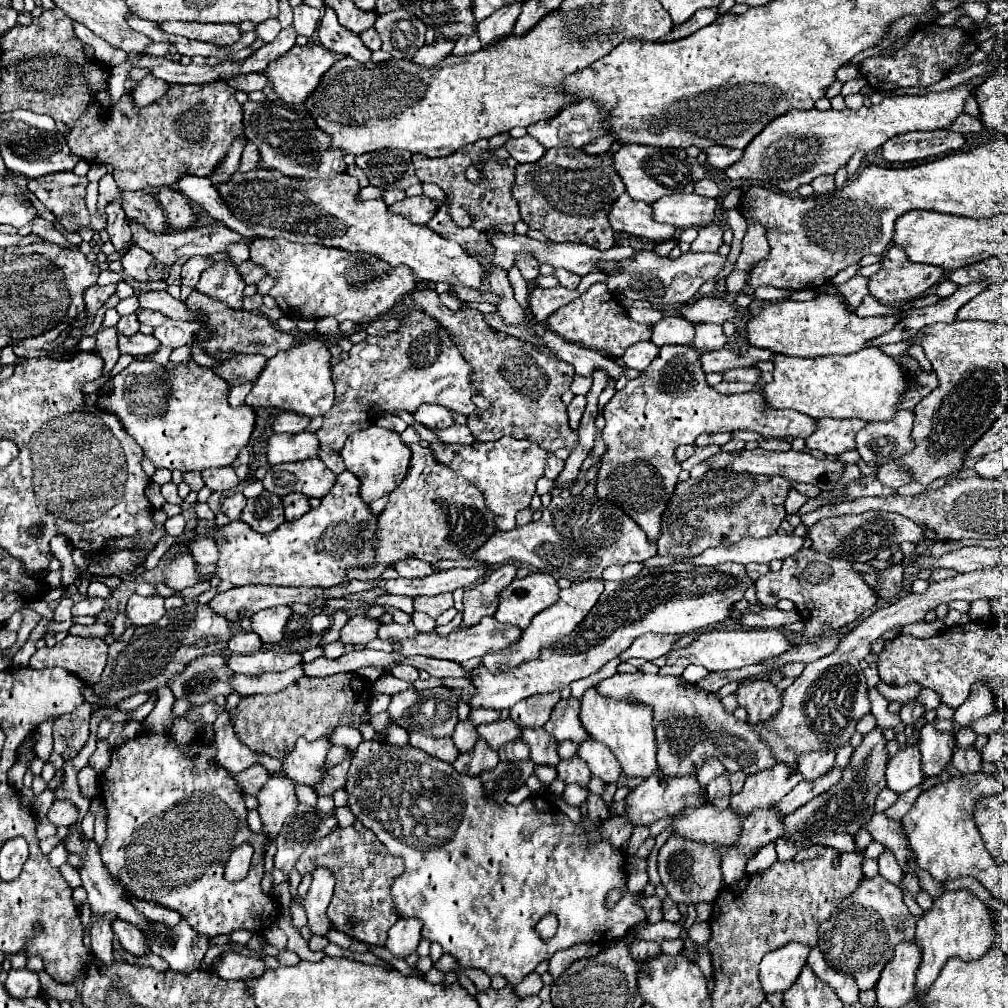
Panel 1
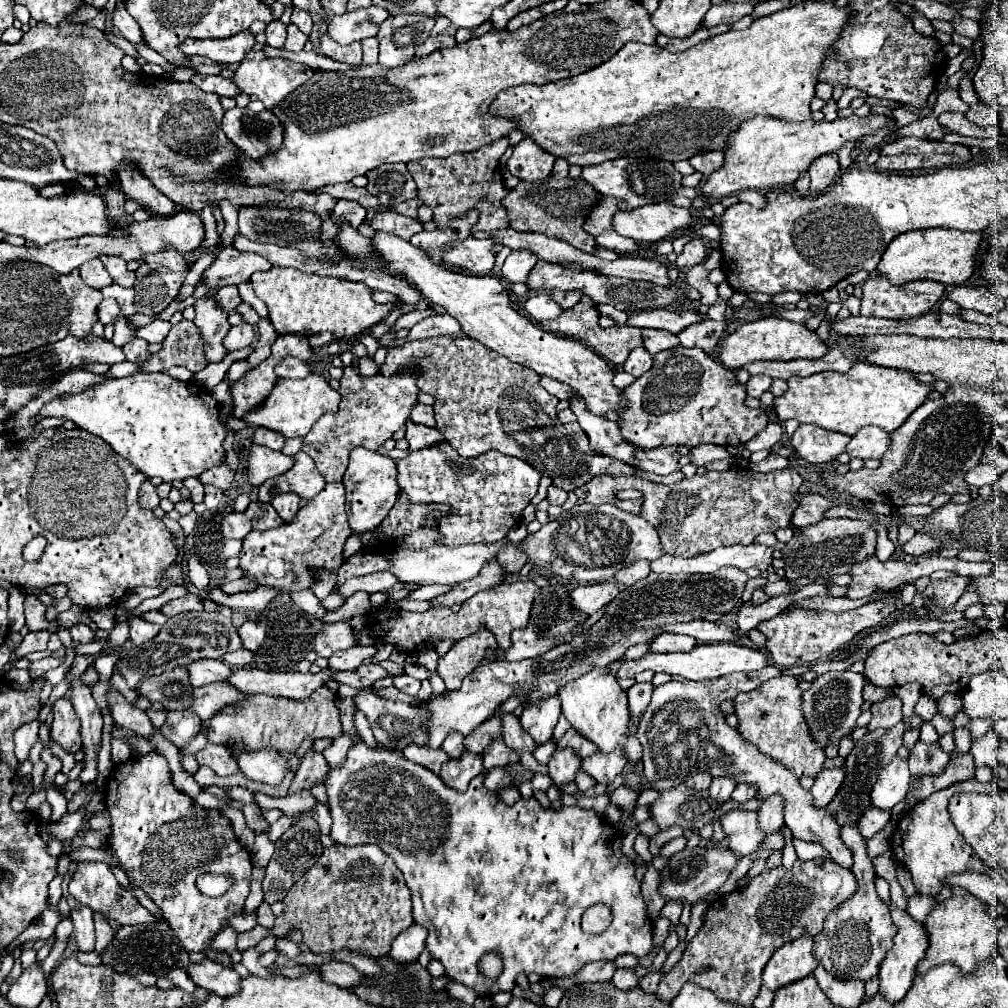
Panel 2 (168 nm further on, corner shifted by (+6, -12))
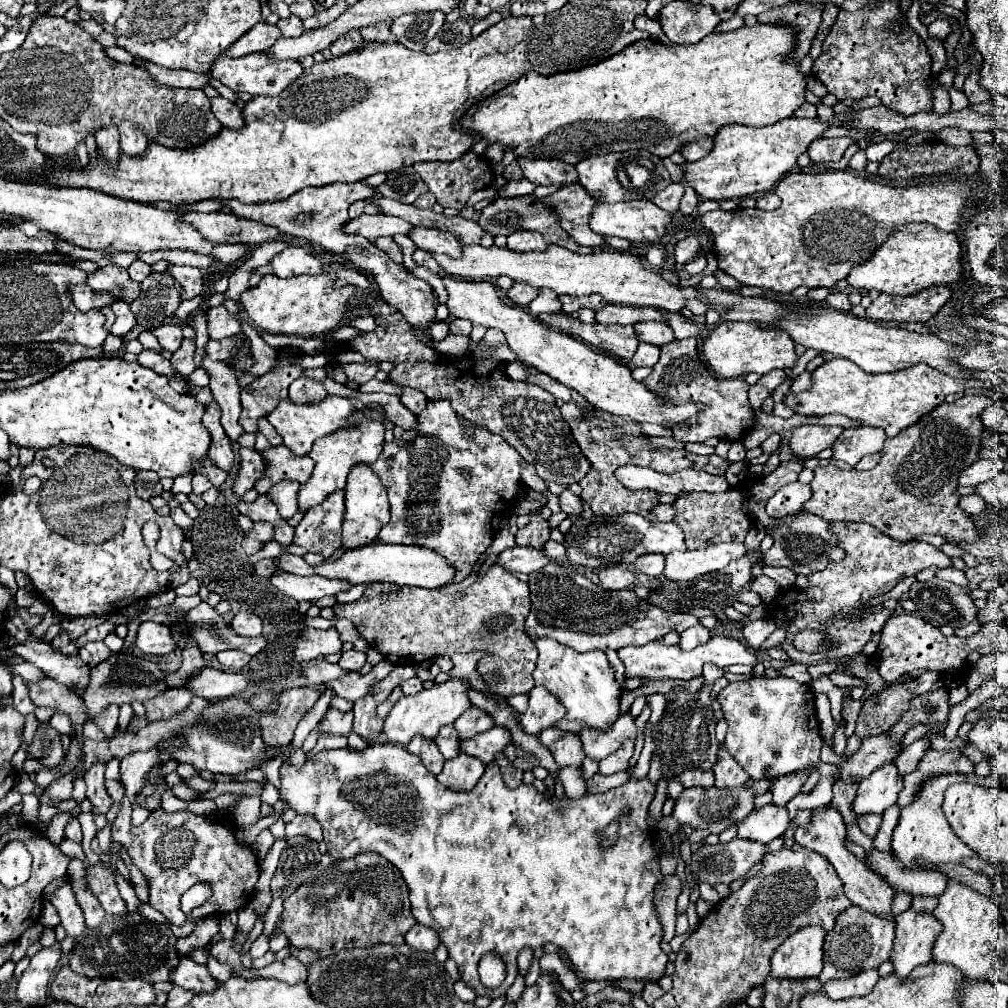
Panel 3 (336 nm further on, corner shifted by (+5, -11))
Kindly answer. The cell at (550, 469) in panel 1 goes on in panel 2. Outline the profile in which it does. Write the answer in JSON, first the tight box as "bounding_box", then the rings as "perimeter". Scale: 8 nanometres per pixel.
{"bounding_box":[548,486,568,506],"perimeter":[[[550,486],[548,488],[548,502],[550,504],[558,504],[558,506],[562,506],[564,502],[566,502],[566,498],[568,498],[568,492],[564,492],[564,490],[560,490],[560,488],[556,488],[556,486]]]}

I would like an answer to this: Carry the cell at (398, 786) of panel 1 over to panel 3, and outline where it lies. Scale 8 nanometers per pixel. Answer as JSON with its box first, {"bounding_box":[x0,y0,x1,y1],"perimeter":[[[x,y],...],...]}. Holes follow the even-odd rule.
{"bounding_box":[281,743,667,999],"perimeter":[[[373,743],[367,745],[363,751],[351,751],[349,747],[345,749],[333,749],[333,751],[321,751],[317,753],[311,761],[307,761],[301,769],[295,767],[281,767],[281,799],[293,807],[297,813],[309,813],[313,817],[317,817],[317,821],[323,827],[323,839],[327,843],[327,851],[329,855],[333,855],[335,859],[351,859],[355,857],[359,851],[375,851],[379,855],[383,855],[387,861],[391,861],[403,875],[407,887],[409,887],[409,901],[411,901],[411,911],[417,919],[417,923],[423,923],[431,929],[437,931],[439,941],[447,947],[449,957],[457,963],[461,981],[465,985],[469,985],[477,995],[489,995],[491,999],[497,999],[501,995],[505,995],[505,991],[513,985],[515,977],[517,977],[517,955],[525,949],[537,949],[543,947],[545,943],[553,943],[561,949],[567,951],[571,963],[577,967],[577,973],[585,979],[621,979],[621,977],[629,977],[629,979],[651,979],[651,981],[659,981],[663,977],[665,971],[665,963],[667,963],[667,955],[661,951],[659,943],[663,937],[663,929],[657,921],[657,915],[653,911],[653,887],[655,883],[663,877],[659,871],[659,863],[657,863],[657,853],[653,849],[653,839],[647,827],[647,809],[649,803],[653,801],[655,795],[655,787],[647,781],[647,779],[629,779],[625,785],[611,789],[607,793],[601,795],[583,795],[581,799],[545,799],[541,793],[535,791],[533,785],[519,785],[517,789],[509,789],[505,787],[505,783],[501,781],[501,771],[497,763],[489,763],[485,767],[483,777],[477,781],[477,785],[471,791],[459,793],[459,791],[451,791],[447,787],[443,787],[437,777],[433,773],[429,773],[425,769],[425,765],[421,763],[421,759],[413,753],[409,753],[407,749],[403,749],[401,745],[389,745],[389,743]],[[629,809],[627,819],[621,821],[619,825],[619,837],[613,845],[603,847],[601,845],[601,833],[605,831],[605,827],[609,823],[613,823],[617,819],[617,815]],[[487,951],[497,951],[501,953],[505,965],[507,965],[507,977],[505,981],[497,987],[497,989],[487,989],[481,985],[479,975],[477,975],[477,963],[481,959],[483,953]]]}

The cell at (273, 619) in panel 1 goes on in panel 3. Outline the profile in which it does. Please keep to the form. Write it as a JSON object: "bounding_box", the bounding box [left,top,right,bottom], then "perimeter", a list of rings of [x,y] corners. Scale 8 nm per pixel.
{"bounding_box":[231,611,261,637],"perimeter":[[[247,611],[237,613],[231,621],[231,627],[237,635],[243,635],[243,637],[259,637],[261,635],[261,619]]]}

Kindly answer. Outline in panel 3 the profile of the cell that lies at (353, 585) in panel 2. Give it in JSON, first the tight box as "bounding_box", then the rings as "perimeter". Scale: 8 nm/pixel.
{"bounding_box":[271,573,351,601],"perimeter":[[[289,573],[271,577],[271,583],[295,601],[317,601],[321,597],[335,597],[339,591],[351,589],[349,581],[327,581],[327,577],[299,577]]]}

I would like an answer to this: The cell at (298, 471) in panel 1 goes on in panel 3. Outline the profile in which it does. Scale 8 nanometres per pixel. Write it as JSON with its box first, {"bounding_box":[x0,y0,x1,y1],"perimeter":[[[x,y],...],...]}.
{"bounding_box":[255,445,315,495],"perimeter":[[[285,445],[271,447],[271,449],[263,451],[261,455],[269,463],[269,467],[265,469],[265,475],[255,483],[255,489],[261,495],[267,493],[273,485],[277,485],[277,481],[293,479],[293,481],[305,483],[311,477],[313,467],[315,467],[315,463],[313,463],[313,459],[309,455],[297,457]]]}

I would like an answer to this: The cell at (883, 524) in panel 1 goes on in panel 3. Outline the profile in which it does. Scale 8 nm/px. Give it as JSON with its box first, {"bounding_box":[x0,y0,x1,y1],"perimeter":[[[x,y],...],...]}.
{"bounding_box":[763,513,845,575],"perimeter":[[[797,513],[785,519],[777,521],[777,527],[769,531],[775,539],[773,547],[763,553],[763,563],[765,565],[779,565],[791,569],[795,575],[809,575],[815,571],[825,569],[827,563],[833,561],[843,561],[845,551],[837,545],[837,537],[831,537],[829,533],[829,523],[817,515],[807,515],[807,513]]]}

